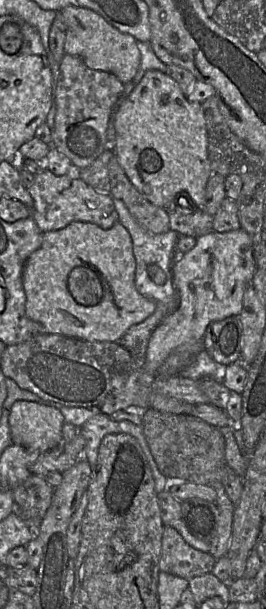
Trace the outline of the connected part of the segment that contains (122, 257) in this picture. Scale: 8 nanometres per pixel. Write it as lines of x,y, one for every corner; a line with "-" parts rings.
76,221
62,229
43,232
41,245
27,258
22,273
22,283
26,295
25,313
29,319
39,323
43,327
44,332
48,334
60,334
87,341
119,342
128,328
145,320
156,308
154,300
143,296
135,288
135,271
136,261
133,255
132,239
126,228
119,222
116,222
109,229
102,229
91,222

